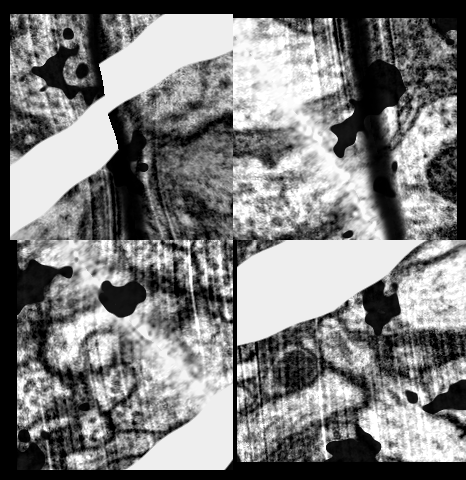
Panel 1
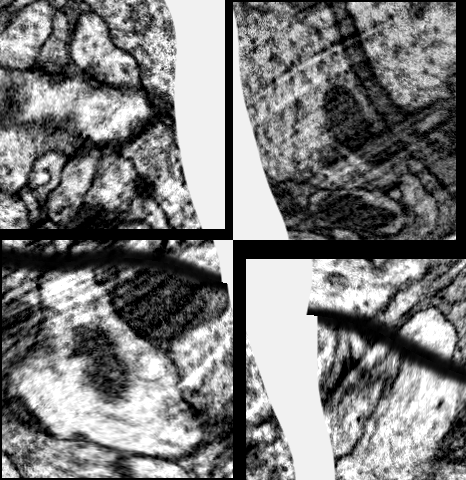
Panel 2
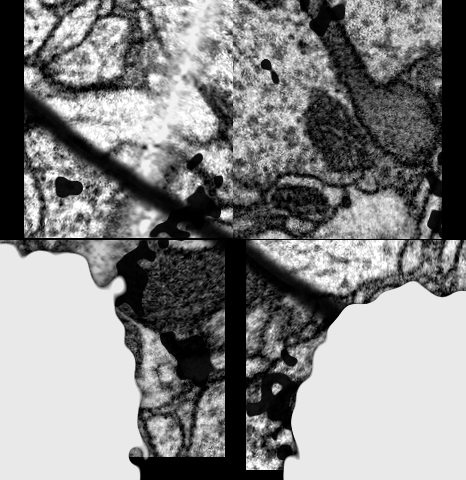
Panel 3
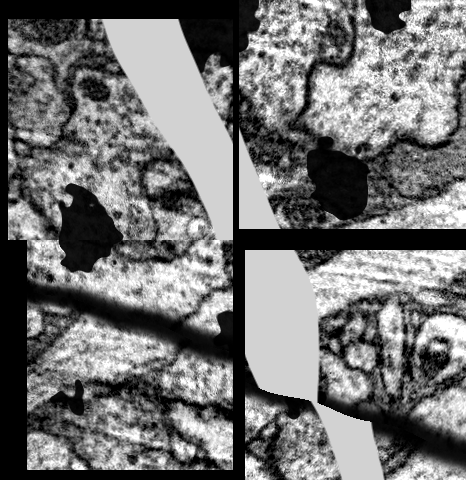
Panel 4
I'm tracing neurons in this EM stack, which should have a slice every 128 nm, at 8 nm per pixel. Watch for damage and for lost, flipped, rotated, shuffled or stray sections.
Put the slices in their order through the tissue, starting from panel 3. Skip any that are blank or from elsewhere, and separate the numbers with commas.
3, 2, 1, 4

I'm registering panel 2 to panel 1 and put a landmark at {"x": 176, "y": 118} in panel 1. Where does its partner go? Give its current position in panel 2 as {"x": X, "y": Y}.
{"x": 415, "y": 108}

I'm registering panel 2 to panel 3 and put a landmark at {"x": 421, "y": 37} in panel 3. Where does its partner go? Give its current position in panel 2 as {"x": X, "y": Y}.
{"x": 436, "y": 59}

